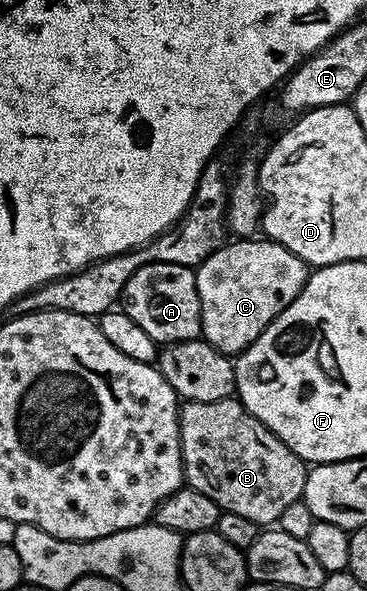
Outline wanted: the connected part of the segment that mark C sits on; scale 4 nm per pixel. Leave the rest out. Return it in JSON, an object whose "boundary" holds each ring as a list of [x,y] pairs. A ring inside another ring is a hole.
{"boundary":[[[236,238],[233,241],[233,244],[225,243],[195,269],[201,335],[207,344],[225,356],[237,356],[249,348],[262,330],[266,330],[266,326],[270,326],[270,322],[274,322],[274,318],[278,318],[298,294],[302,294],[302,286],[306,286],[310,275],[310,266],[305,260],[273,240]]]}

